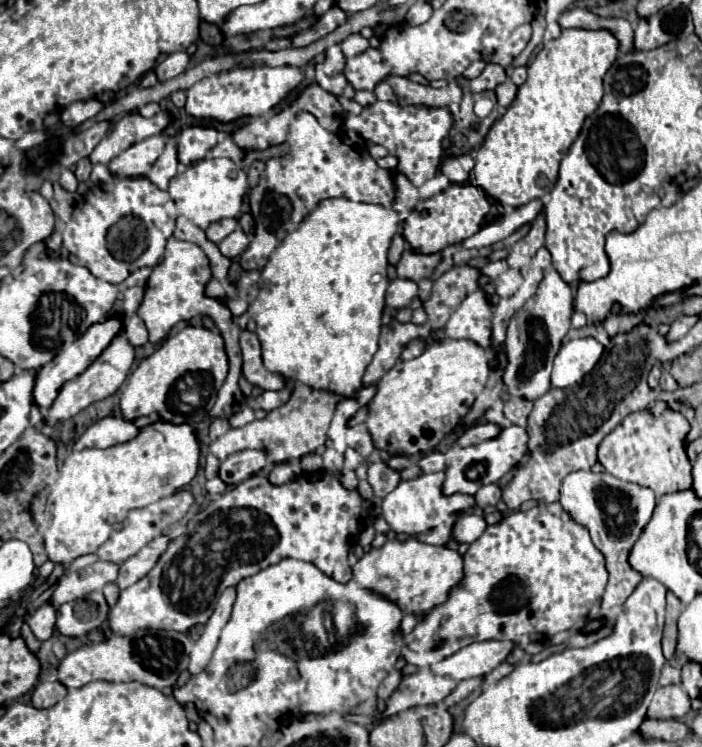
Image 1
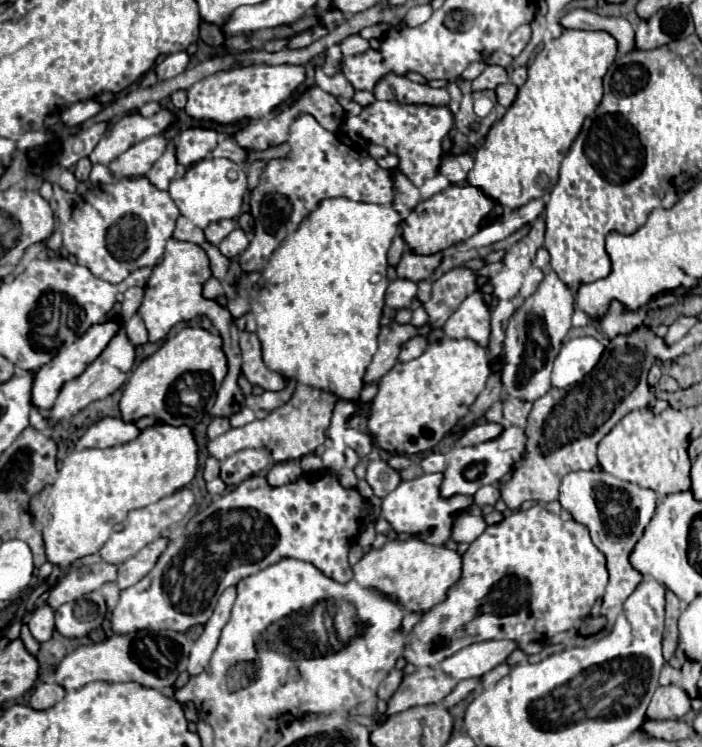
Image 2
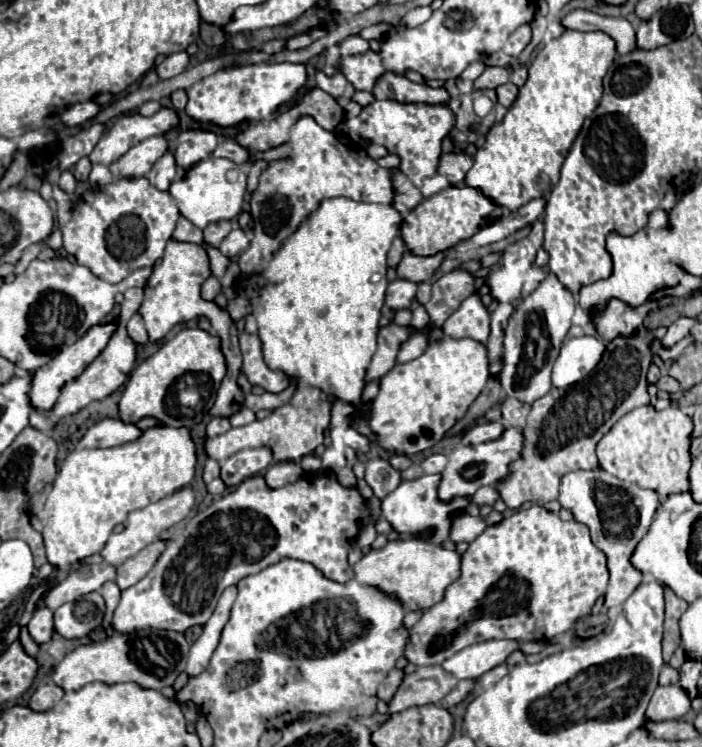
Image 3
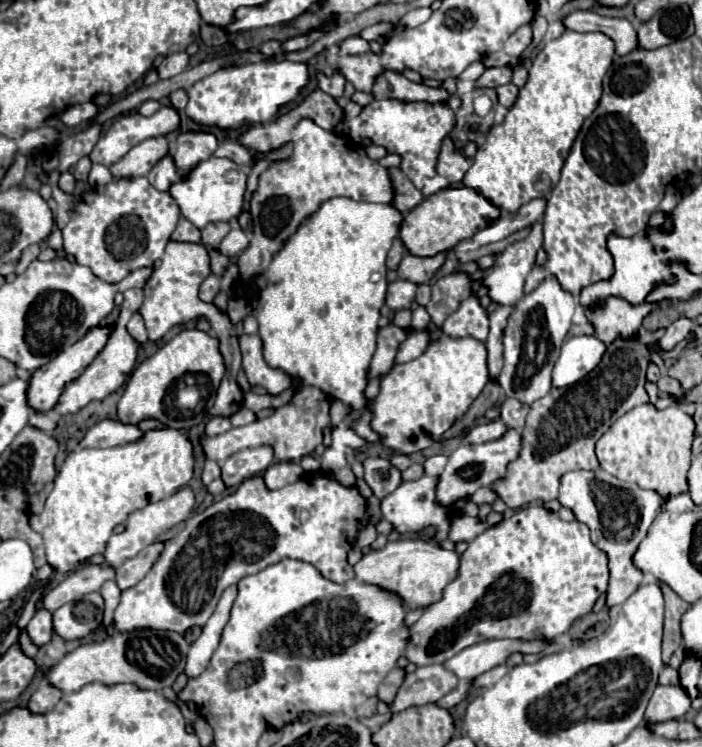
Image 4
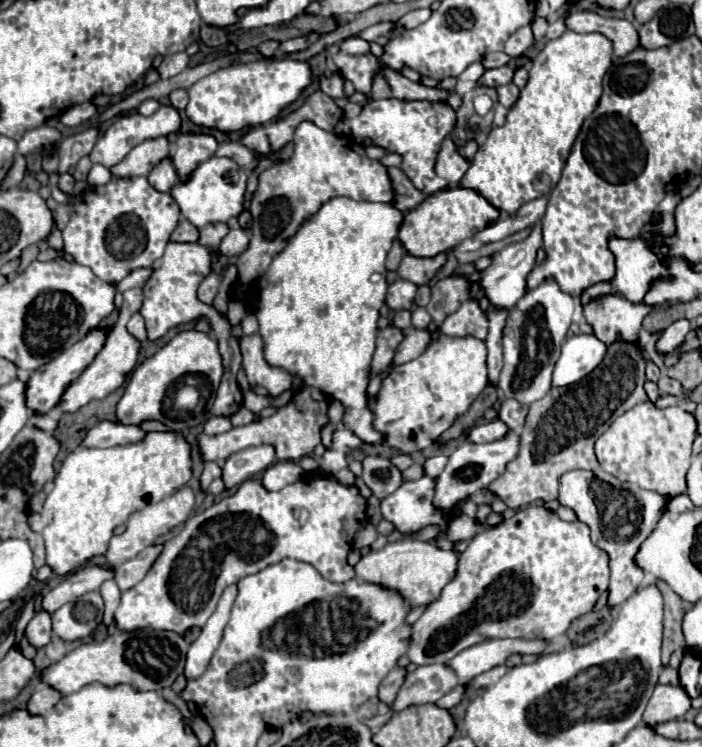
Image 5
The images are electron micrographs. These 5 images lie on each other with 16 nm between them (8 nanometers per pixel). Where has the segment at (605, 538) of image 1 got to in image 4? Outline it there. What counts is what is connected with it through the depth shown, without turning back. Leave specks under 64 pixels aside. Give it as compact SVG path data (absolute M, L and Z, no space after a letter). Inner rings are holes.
M574 470L562 476L558 500L564 508L570 508L574 512L578 522L590 528L592 542L602 552L606 552L608 568L610 568L606 608L620 606L644 580L644 574L632 564L632 554L636 552L640 540L648 534L658 514L658 508L662 504L662 498L652 490L644 490L636 484L622 482L604 470L596 470L596 472Z

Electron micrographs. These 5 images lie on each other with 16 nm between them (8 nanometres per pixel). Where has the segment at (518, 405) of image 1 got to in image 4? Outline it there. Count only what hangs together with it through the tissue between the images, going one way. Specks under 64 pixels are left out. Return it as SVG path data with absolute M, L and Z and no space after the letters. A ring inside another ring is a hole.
M506 398L500 406L500 416L502 416L502 422L510 428L516 428L516 430L522 430L524 428L524 422L526 422L526 416L530 412L530 406L528 404L520 404L518 400L512 400L512 398Z

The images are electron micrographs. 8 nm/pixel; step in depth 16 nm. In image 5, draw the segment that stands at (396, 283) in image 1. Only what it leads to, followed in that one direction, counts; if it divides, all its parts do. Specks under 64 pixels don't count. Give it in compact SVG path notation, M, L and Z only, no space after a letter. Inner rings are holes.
M396 280L388 286L388 294L386 294L386 306L390 310L410 310L412 302L414 302L414 294L416 294L416 284L408 282L408 280Z

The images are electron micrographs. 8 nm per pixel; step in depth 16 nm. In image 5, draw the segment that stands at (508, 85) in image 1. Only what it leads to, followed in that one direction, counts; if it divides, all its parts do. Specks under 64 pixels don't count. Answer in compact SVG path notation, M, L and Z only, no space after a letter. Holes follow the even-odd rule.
M504 84L504 86L496 88L496 90L498 90L498 102L500 102L504 108L510 108L510 106L516 102L518 92L520 92L514 84Z

